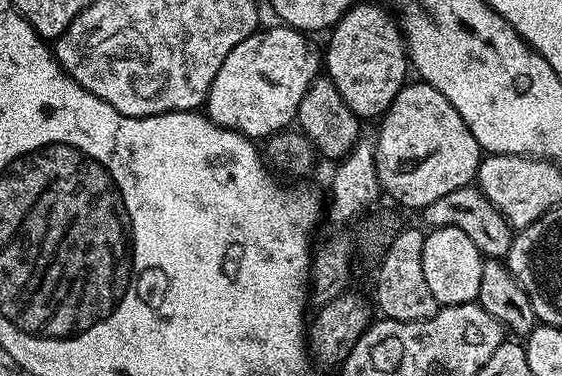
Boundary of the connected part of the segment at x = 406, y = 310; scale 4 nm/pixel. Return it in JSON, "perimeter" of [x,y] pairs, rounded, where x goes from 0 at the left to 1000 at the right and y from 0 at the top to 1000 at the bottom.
{"perimeter":[[[715,604],[698,646],[685,654],[678,676],[680,707],[673,715],[673,811],[669,801],[671,830],[674,822],[681,846],[698,854],[753,854],[779,830],[781,806],[769,790],[754,745],[749,678],[756,630],[753,612]]]}

